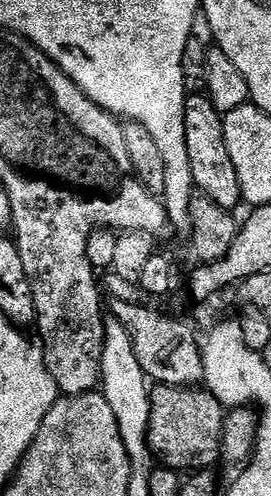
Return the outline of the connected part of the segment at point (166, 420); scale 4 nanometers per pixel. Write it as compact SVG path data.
M158 384L149 394L149 448L162 466L174 471L209 471L221 459L221 432L227 413L207 391Z

